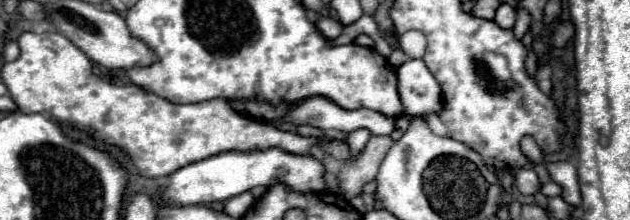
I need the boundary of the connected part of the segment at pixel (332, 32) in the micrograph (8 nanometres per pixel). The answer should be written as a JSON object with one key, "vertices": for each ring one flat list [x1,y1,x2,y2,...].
{"vertices":[[320,17,316,25,318,25,318,29,322,31,322,35,326,39,336,39,342,33,342,29,344,29,342,23,338,19,334,19,334,17]]}

